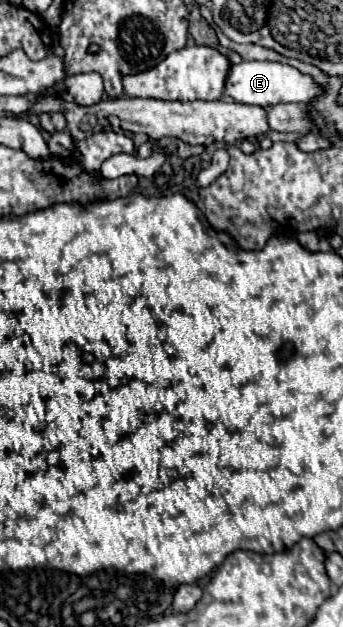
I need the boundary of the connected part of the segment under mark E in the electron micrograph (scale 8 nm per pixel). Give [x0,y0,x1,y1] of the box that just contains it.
[224,62,318,106]

